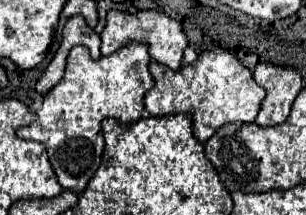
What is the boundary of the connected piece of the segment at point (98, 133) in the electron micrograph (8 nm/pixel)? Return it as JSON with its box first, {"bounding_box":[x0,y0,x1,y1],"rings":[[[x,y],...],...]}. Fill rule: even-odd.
{"bounding_box":[16,42,154,194],"rings":[[[130,42],[124,48],[120,48],[118,52],[110,54],[110,56],[102,56],[98,60],[92,60],[88,48],[84,48],[84,46],[74,46],[70,50],[70,54],[66,58],[64,78],[44,96],[44,102],[42,102],[40,110],[36,112],[38,118],[30,126],[18,128],[18,132],[16,132],[22,140],[34,140],[34,142],[40,142],[46,146],[50,164],[54,168],[56,178],[62,188],[82,194],[84,188],[88,186],[90,178],[98,170],[100,160],[102,160],[102,150],[104,150],[104,138],[102,138],[102,128],[100,128],[100,122],[104,118],[116,118],[120,122],[138,122],[142,118],[142,112],[144,112],[142,98],[154,86],[154,78],[148,72],[148,64],[150,64],[150,56],[148,56],[144,44],[138,44],[138,42]]]}

